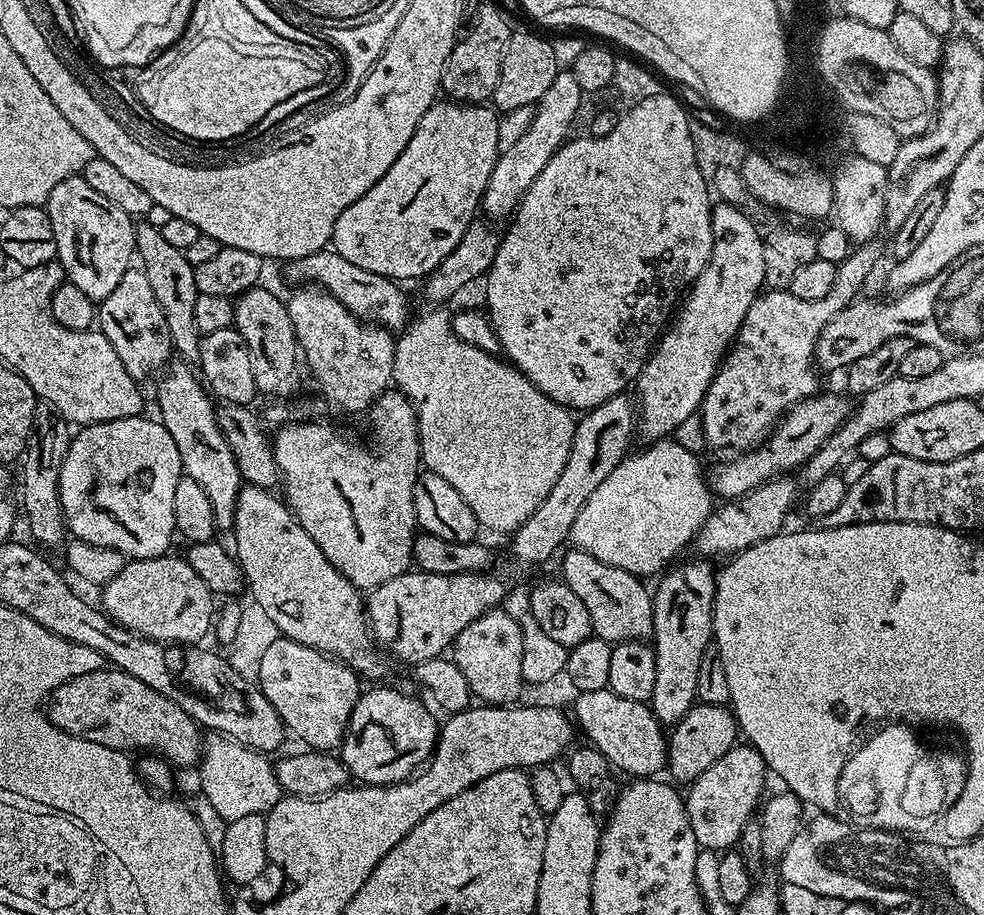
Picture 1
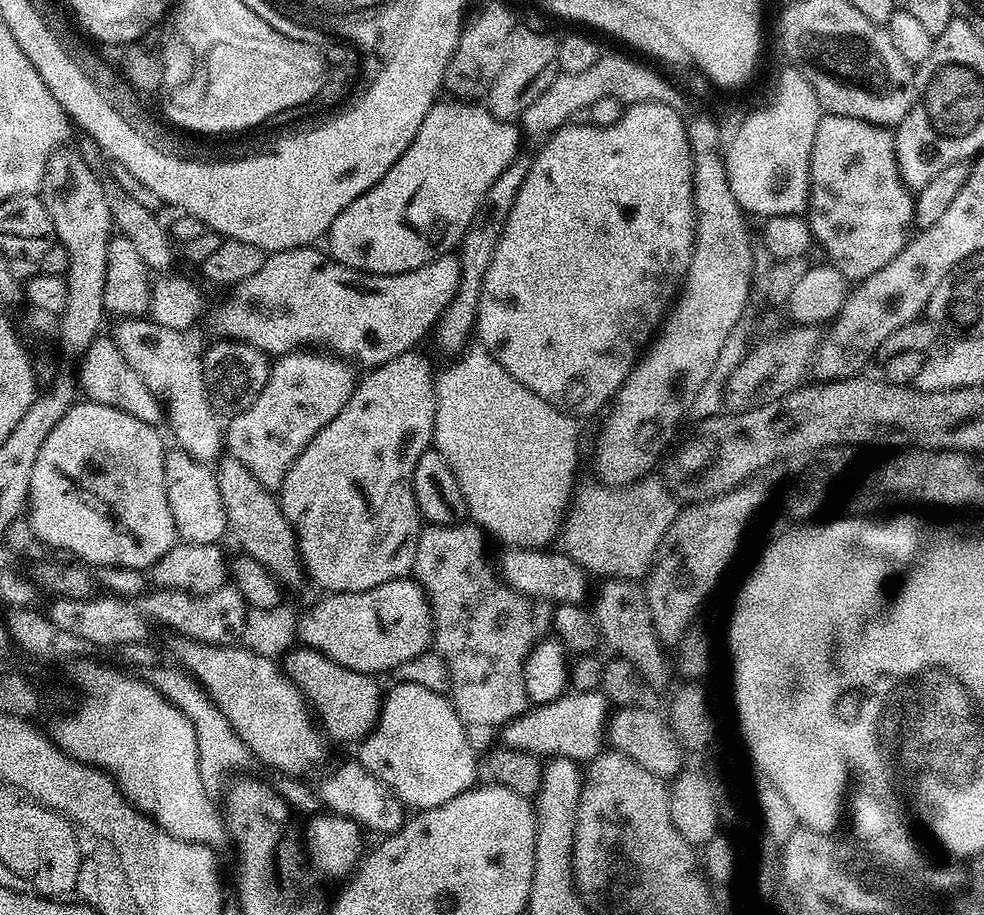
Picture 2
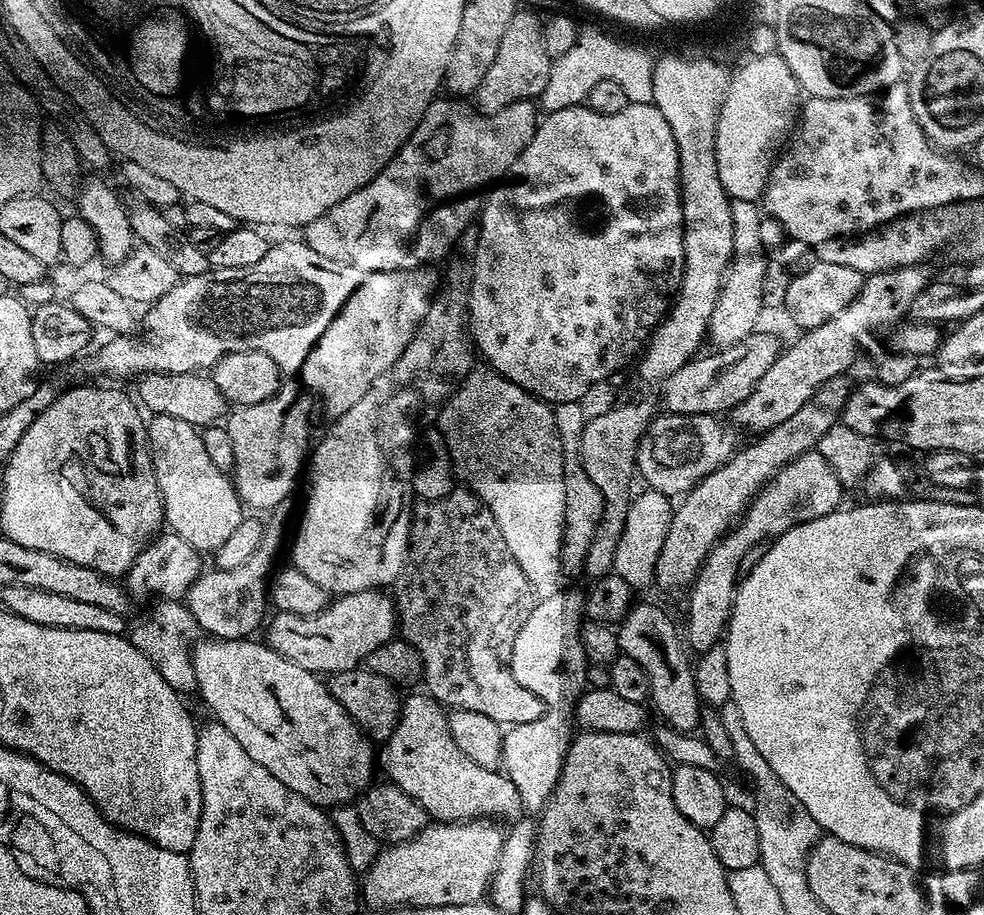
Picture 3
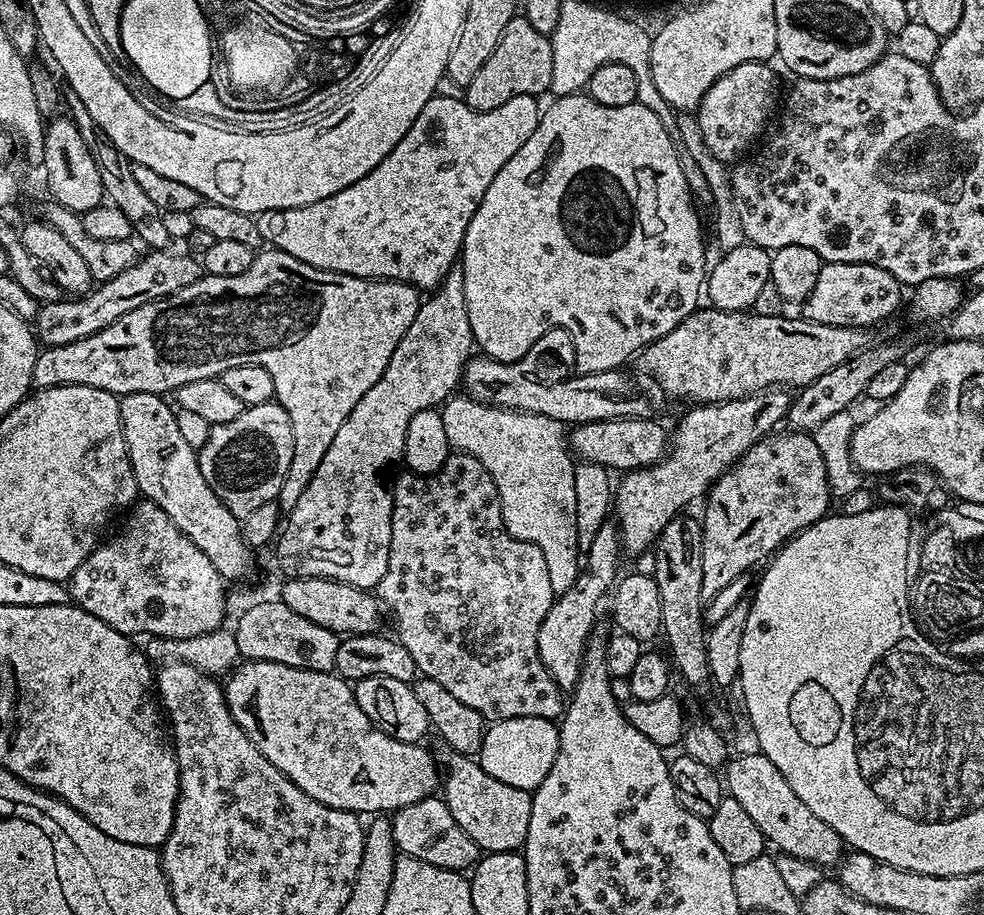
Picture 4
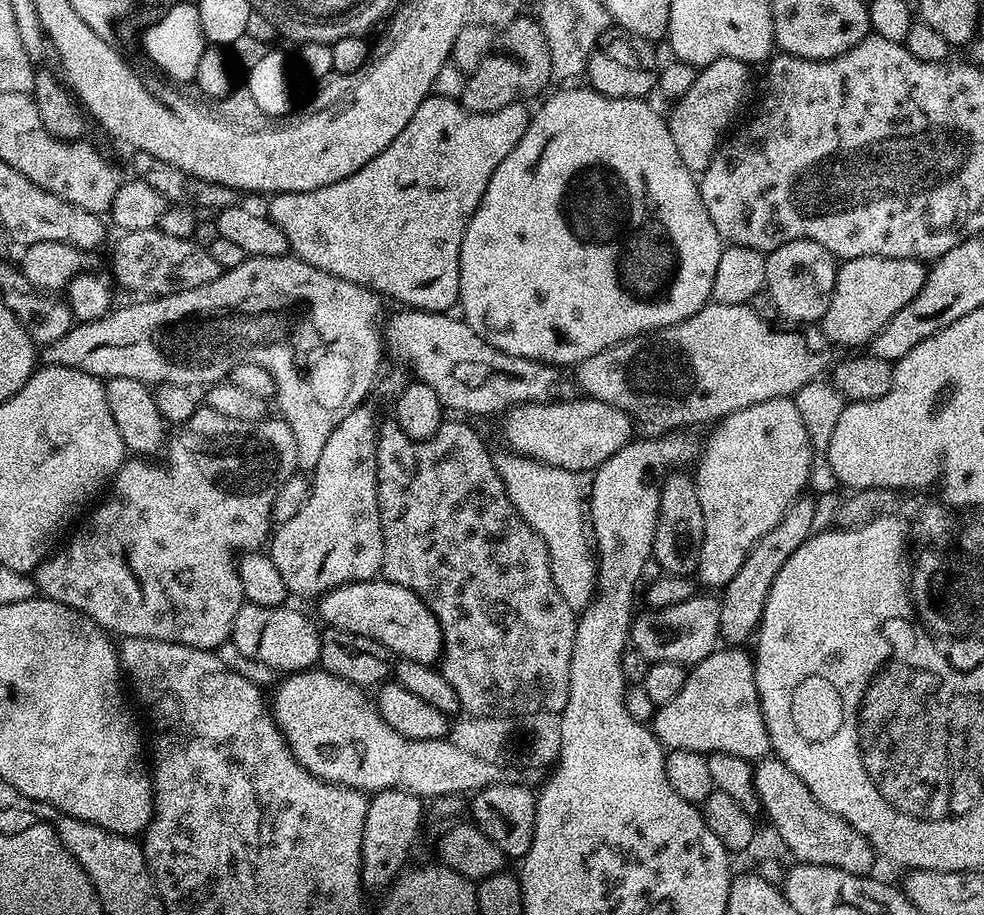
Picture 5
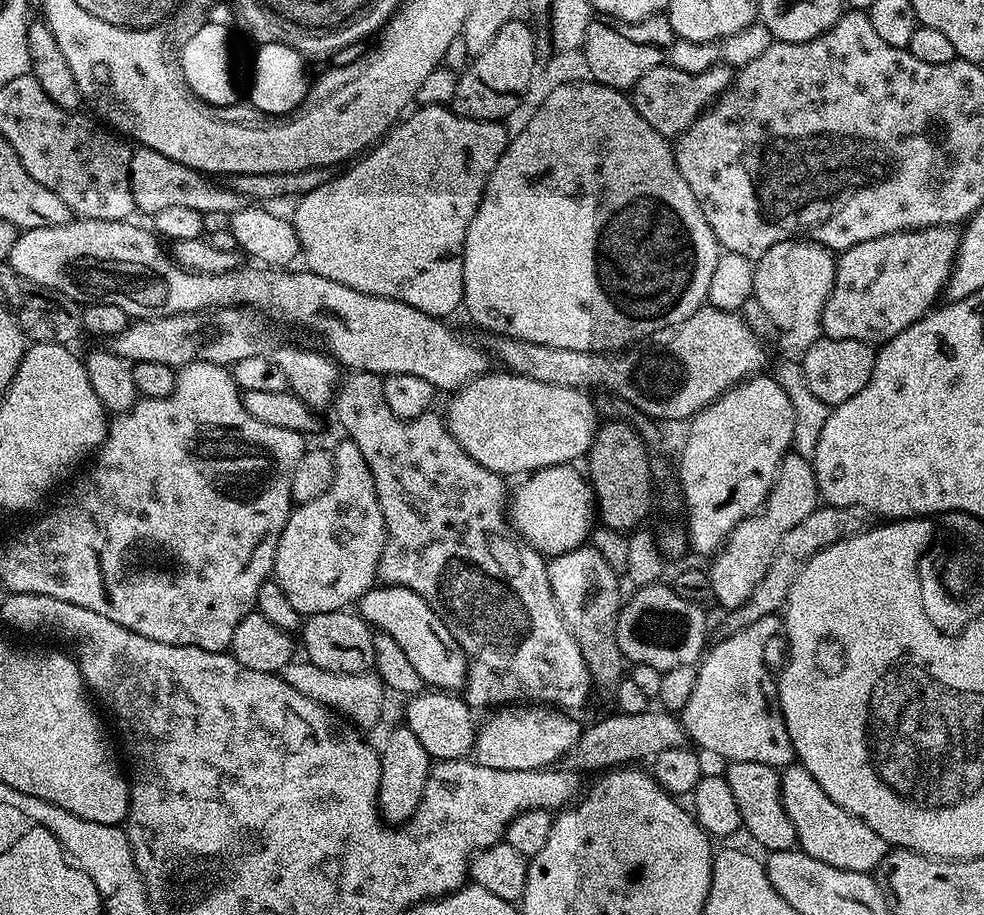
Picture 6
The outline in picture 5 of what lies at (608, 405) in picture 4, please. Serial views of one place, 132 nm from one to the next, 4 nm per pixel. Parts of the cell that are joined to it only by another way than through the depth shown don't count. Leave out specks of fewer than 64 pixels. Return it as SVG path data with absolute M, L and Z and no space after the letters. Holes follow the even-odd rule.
M405 307L403 310L396 310L392 317L387 317L386 323L382 328L382 335L384 337L384 347L389 357L393 356L396 360L401 360L410 371L413 372L415 379L430 386L430 390L434 390L434 394L438 394L438 398L443 402L445 409L454 411L456 414L464 414L460 412L469 412L472 416L492 416L503 414L508 409L518 406L519 404L549 404L551 400L570 400L574 396L574 384L571 379L568 380L563 376L561 369L555 364L543 364L540 360L531 360L530 358L518 358L514 354L506 354L502 350L498 350L494 346L490 346L490 342L486 342L478 334L474 334L474 330L466 323L459 315L445 314L442 312L423 312L417 308Z

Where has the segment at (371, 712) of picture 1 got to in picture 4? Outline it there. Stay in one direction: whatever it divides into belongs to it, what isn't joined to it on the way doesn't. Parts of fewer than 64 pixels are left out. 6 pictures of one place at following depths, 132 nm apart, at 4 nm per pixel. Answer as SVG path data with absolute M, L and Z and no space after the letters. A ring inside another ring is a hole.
M451 750L445 753L444 760L442 756L442 764L446 769L442 776L442 797L458 826L485 853L519 853L530 830L532 793L518 786L510 786L505 780L490 778L490 774L486 774L486 770L482 770L473 757Z

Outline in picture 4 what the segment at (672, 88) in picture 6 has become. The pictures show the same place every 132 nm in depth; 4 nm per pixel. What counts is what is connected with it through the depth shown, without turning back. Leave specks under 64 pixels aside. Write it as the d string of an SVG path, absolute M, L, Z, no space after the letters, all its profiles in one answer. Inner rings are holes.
M755 60L742 66L734 66L702 98L695 113L701 126L702 139L710 148L711 154L725 162L736 162L745 155L752 143L757 143L756 135L764 128L764 123L772 116L772 107L777 107L776 72L768 62Z

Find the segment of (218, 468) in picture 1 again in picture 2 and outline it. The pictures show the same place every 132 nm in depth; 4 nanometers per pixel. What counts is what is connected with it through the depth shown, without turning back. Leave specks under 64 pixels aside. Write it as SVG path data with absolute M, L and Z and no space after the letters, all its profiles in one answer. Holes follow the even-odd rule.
M120 318L115 321L116 325L112 328L110 339L115 344L116 349L122 354L122 358L126 358L126 362L130 366L130 370L134 370L134 374L138 374L138 378L142 378L142 382L146 382L146 386L156 395L157 400L160 401L165 413L166 424L172 427L172 436L177 440L179 451L190 454L194 459L201 462L215 462L220 459L222 455L222 424L219 424L217 413L214 411L211 400L208 399L208 390L204 387L204 366L198 352L188 345L188 336L178 330L170 330L170 326L158 326L158 322L151 318Z

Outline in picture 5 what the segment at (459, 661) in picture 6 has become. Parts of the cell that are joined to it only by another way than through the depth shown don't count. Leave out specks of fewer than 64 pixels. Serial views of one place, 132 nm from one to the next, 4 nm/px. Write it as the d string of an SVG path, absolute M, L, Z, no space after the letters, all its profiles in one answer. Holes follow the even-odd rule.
M383 578L356 580L352 584L343 584L324 593L319 597L318 604L320 604L320 616L325 620L323 623L327 627L346 630L350 634L362 634L362 638L370 638L388 649L393 657L432 666L439 661L444 651L444 635L438 618L434 618L426 602L422 602L418 594L406 590L406 586L398 586Z

